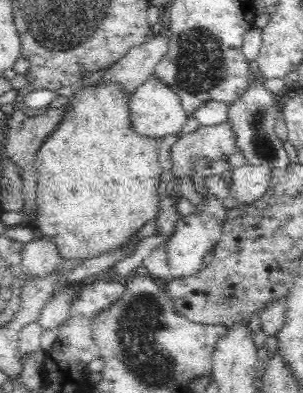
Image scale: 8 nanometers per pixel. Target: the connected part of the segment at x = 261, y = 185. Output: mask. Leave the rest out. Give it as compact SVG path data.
M249 163L235 168L231 177L232 195L236 195L242 206L253 203L267 191L272 170L266 165Z

